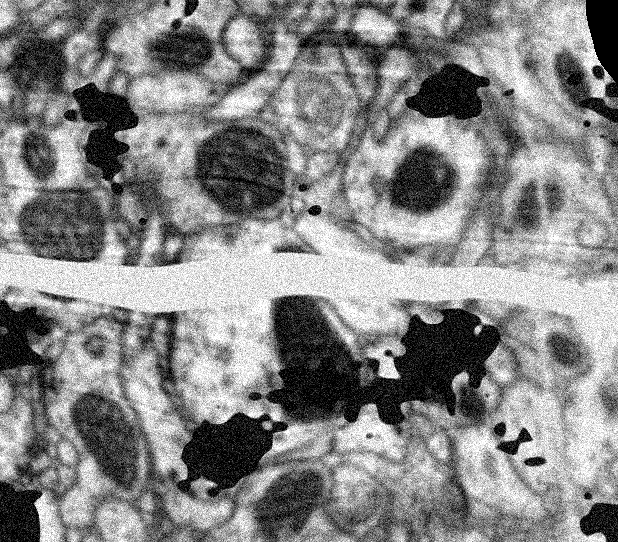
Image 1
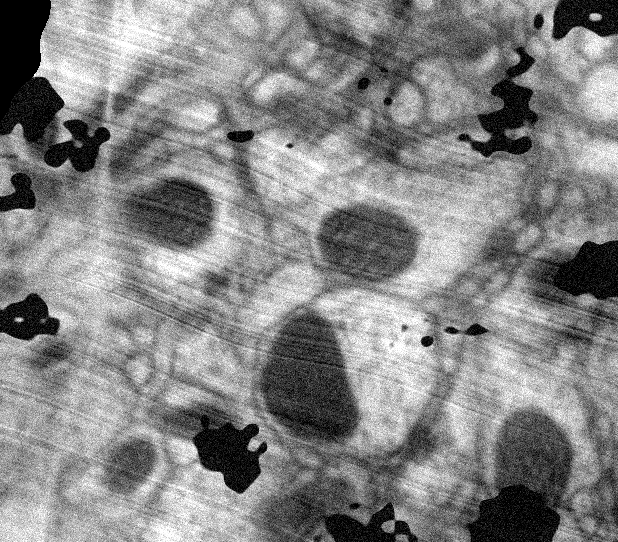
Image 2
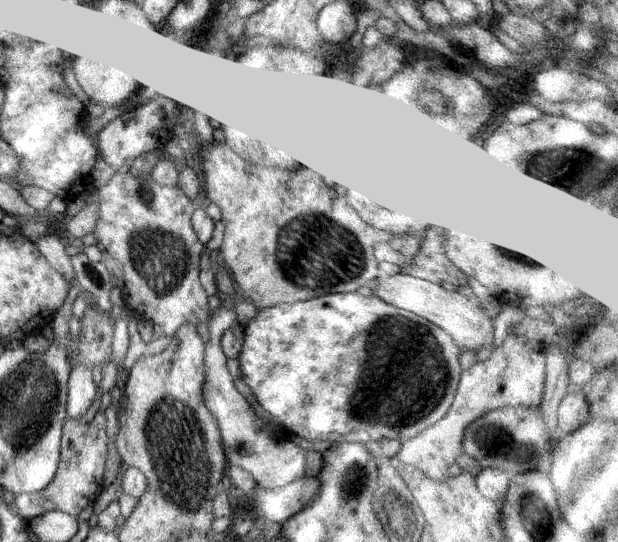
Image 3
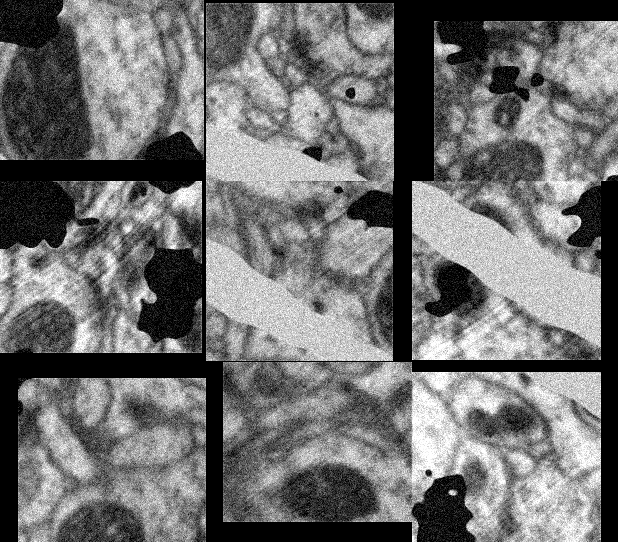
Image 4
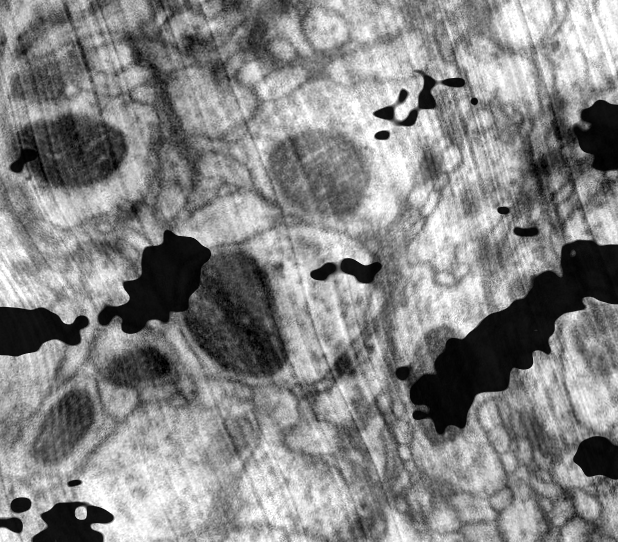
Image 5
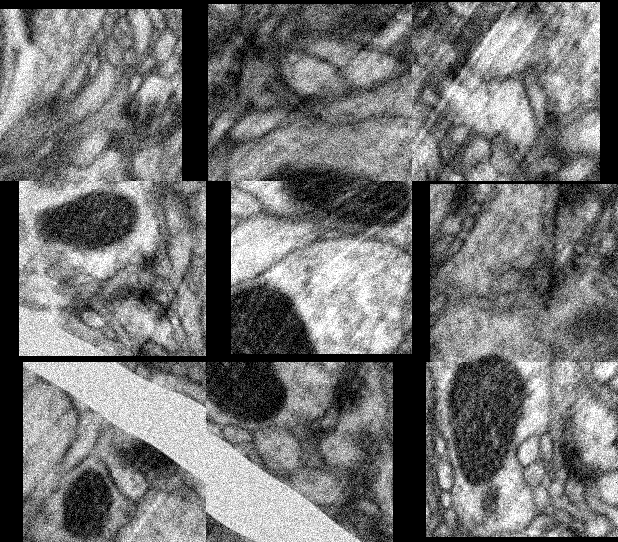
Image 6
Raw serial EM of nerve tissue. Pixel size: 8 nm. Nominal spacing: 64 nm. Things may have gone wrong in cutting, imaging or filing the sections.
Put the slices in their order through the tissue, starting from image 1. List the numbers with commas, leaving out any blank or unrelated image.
1, 4, 3, 2, 5, 6

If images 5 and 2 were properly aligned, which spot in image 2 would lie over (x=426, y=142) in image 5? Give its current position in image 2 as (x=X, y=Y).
(x=497, y=224)

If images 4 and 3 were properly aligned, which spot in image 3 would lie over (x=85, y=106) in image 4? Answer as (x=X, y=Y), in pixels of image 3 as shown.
(x=359, y=378)

